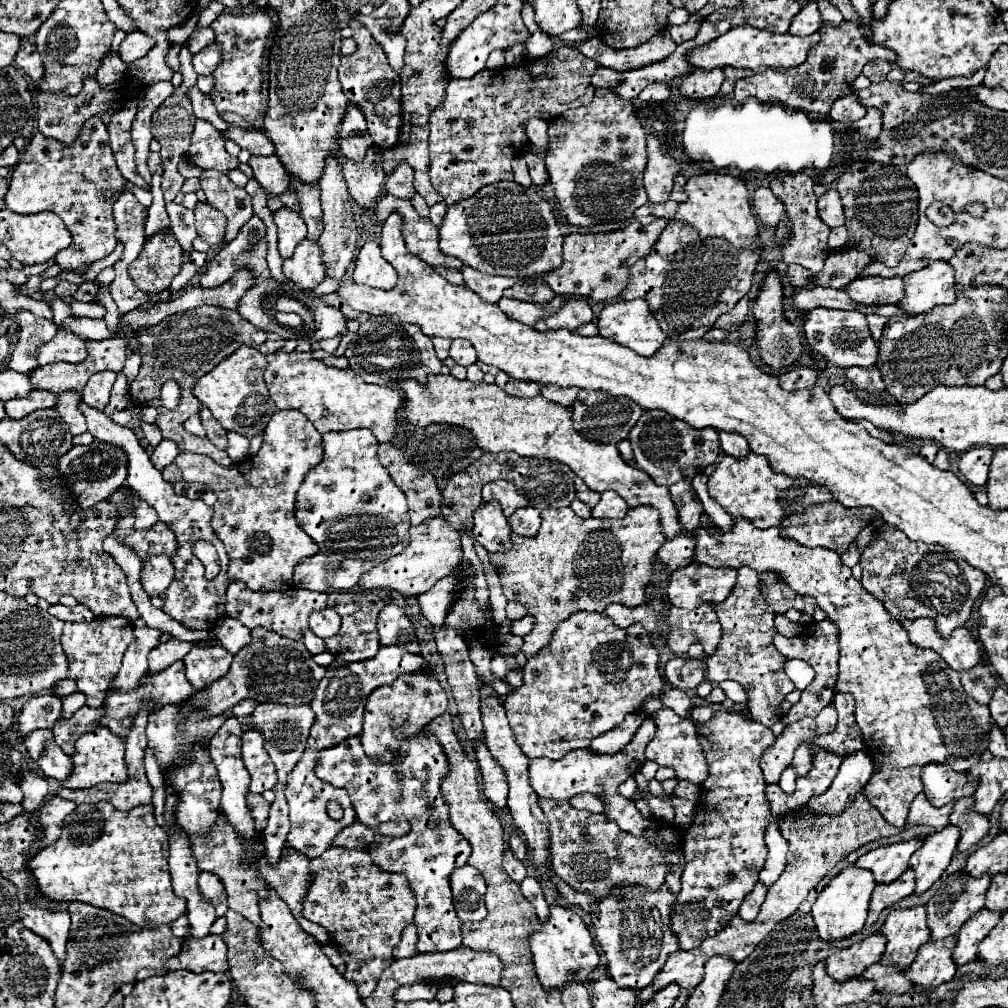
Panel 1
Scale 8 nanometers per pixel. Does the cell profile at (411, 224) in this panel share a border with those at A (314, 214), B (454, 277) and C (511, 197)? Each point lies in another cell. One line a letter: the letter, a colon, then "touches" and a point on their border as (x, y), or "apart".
A: apart
B: touches (448, 267)
C: touches (444, 252)

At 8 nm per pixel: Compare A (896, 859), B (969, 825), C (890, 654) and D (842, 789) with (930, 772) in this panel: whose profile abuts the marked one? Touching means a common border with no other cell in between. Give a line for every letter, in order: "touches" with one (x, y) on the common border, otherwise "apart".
A: apart
B: touches (964, 796)
C: touches (938, 762)
D: apart

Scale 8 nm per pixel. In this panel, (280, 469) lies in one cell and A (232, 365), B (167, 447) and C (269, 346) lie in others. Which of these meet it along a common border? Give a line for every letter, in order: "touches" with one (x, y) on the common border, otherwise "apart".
A: touches (268, 420)
B: touches (171, 462)
C: apart

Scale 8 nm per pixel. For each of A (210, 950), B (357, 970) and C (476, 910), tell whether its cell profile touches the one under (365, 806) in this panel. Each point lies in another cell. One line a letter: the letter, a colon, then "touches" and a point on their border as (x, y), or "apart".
A: apart
B: touches (401, 875)
C: touches (451, 892)

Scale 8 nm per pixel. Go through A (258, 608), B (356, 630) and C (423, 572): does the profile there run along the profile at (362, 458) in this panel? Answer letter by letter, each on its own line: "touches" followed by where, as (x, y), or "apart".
A: touches (310, 590)
B: touches (338, 590)
C: touches (388, 557)

